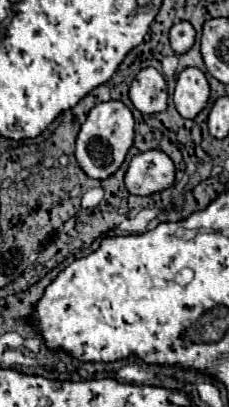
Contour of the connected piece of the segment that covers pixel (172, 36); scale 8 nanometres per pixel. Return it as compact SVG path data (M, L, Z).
M175 20L175 26L169 30L169 44L177 54L187 52L193 46L195 40L195 30L189 22L185 20Z

